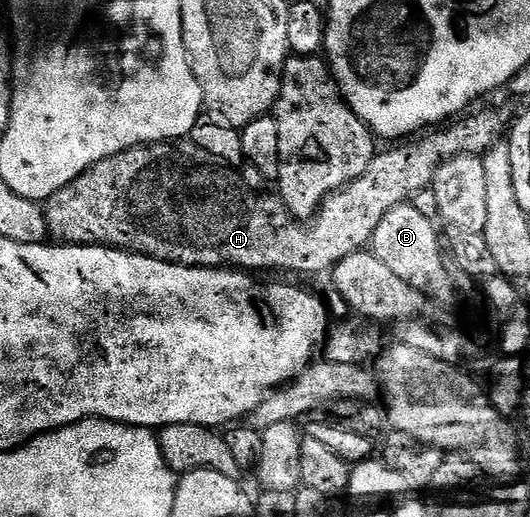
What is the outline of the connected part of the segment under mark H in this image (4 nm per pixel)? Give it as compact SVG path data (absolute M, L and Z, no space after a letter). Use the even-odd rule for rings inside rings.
M494 108L473 112L403 143L406 144L403 148L390 146L387 152L379 151L372 162L368 162L368 170L364 170L360 178L330 193L313 218L305 222L294 219L286 203L277 195L266 196L250 189L243 182L241 171L209 159L200 146L183 138L162 140L158 144L138 144L96 162L45 201L46 224L55 241L65 241L70 246L113 246L131 254L151 256L154 260L183 264L189 268L276 268L280 272L299 272L302 276L329 273L348 254L363 251L373 241L376 226L380 226L380 218L384 218L388 210L413 201L413 196L425 188L427 191L433 185L436 170L445 160L457 156L481 156L507 135L508 120L506 124L504 113Z

